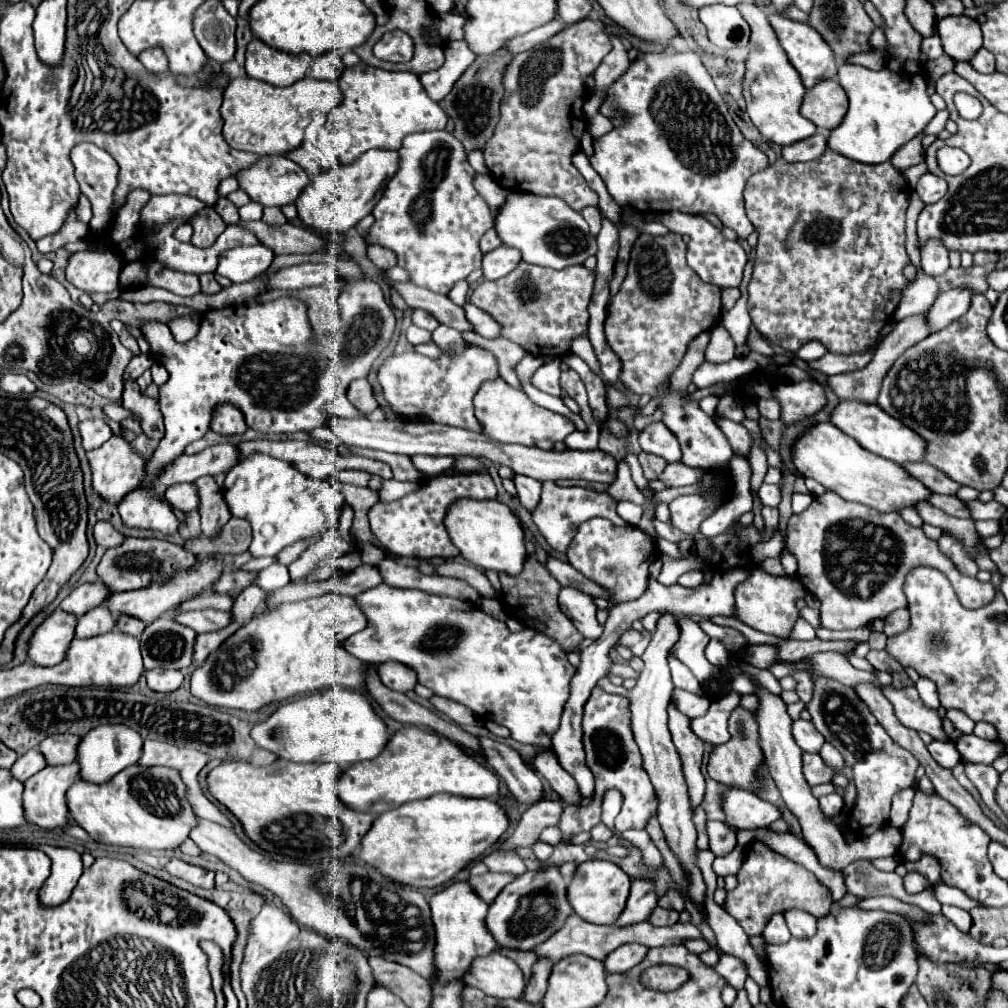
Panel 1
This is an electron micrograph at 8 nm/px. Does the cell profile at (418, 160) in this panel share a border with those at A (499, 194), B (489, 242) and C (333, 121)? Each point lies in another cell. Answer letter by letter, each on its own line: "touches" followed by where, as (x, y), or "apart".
A: touches (482, 197)
B: touches (481, 238)
C: touches (417, 132)

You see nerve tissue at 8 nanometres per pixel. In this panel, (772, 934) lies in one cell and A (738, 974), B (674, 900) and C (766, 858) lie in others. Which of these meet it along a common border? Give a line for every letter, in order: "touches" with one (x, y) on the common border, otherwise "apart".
A: apart
B: apart
C: touches (768, 920)

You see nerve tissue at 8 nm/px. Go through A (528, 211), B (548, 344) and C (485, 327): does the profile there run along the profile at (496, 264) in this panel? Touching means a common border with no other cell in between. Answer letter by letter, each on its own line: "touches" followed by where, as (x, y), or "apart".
A: touches (514, 248)
B: touches (502, 276)
C: apart

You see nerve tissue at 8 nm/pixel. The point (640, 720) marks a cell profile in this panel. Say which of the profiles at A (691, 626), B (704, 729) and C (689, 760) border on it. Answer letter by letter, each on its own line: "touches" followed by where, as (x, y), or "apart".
A: touches (678, 637)
B: apart
C: touches (679, 756)

